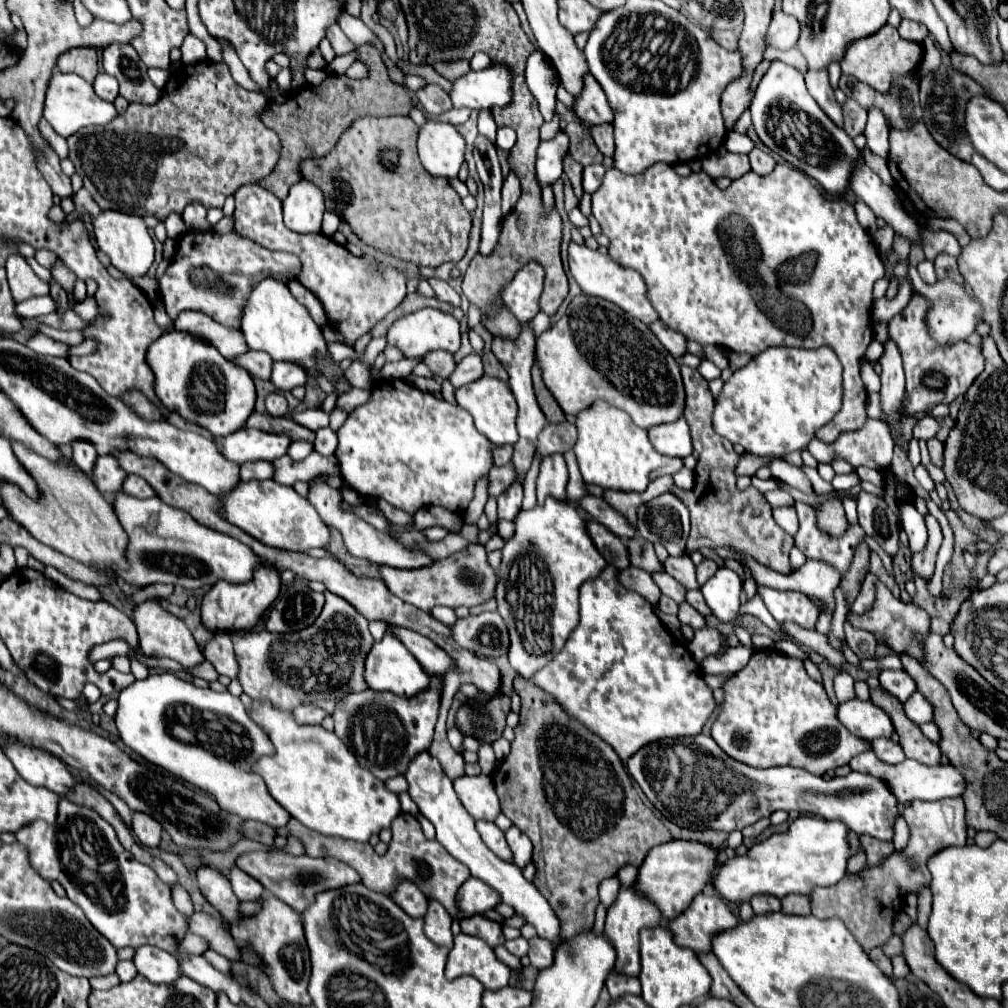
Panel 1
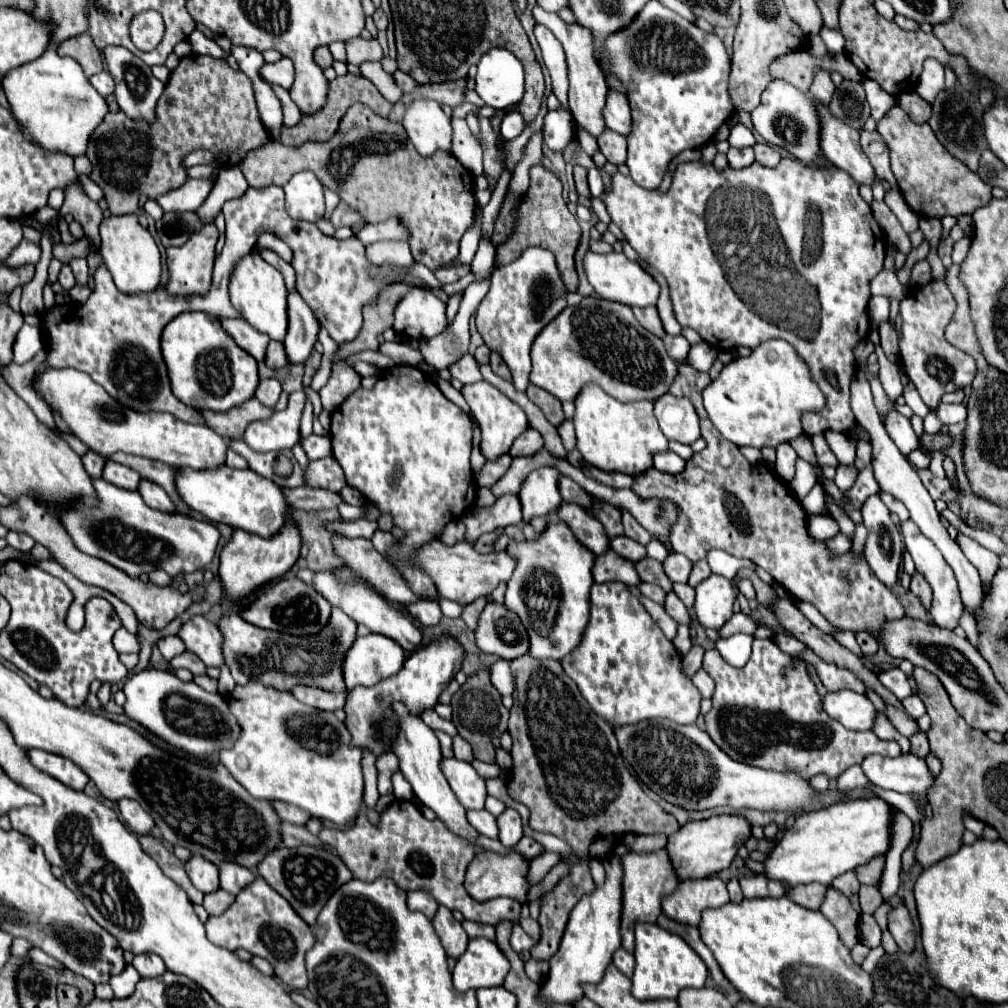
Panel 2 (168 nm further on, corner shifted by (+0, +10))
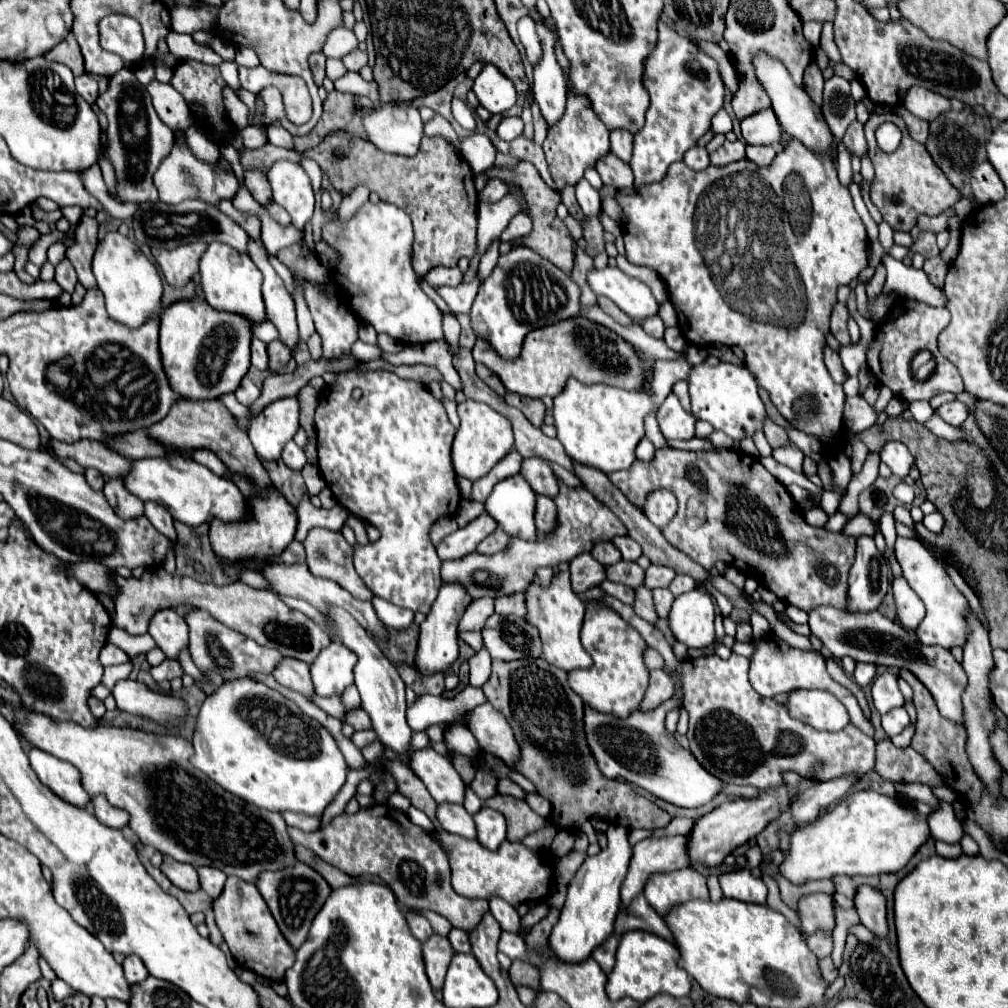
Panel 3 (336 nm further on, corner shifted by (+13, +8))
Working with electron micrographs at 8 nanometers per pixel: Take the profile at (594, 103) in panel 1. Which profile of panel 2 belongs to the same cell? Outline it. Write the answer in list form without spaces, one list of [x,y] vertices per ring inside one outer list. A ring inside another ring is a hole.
[[[609,91],[609,101],[605,105],[605,123],[611,131],[623,137],[631,133],[631,109],[621,93]]]

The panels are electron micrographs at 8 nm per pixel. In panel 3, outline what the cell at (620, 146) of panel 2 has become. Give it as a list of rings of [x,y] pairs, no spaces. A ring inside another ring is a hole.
[[[614,153],[604,155],[604,159],[600,159],[600,163],[596,163],[596,171],[600,173],[600,177],[606,185],[612,185],[616,189],[632,187],[634,175],[630,171],[630,165],[624,163],[622,159],[616,159]]]

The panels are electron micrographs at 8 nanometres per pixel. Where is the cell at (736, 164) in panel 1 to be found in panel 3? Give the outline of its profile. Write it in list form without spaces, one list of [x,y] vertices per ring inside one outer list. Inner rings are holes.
[[[724,141],[724,145],[710,155],[710,163],[724,167],[724,165],[734,163],[734,161],[740,161],[744,157],[746,157],[744,155],[744,143],[740,143],[740,141],[734,141],[734,143]]]

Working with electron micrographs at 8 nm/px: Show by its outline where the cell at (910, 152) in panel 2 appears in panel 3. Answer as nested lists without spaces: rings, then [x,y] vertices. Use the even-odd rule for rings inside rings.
[[[872,113],[870,119],[864,123],[864,133],[866,133],[866,141],[868,141],[868,149],[870,149],[870,159],[876,171],[872,189],[870,189],[870,199],[872,203],[878,207],[878,211],[882,213],[882,219],[898,231],[910,231],[916,225],[918,215],[942,215],[946,209],[954,207],[956,201],[960,201],[960,191],[956,187],[952,187],[952,183],[948,183],[946,175],[936,167],[936,163],[932,161],[932,157],[928,155],[926,147],[922,143],[916,143],[908,131],[904,121],[894,115],[894,113]],[[884,121],[892,121],[898,125],[898,129],[902,131],[902,141],[898,145],[898,149],[894,153],[884,153],[878,149],[876,145],[876,129],[880,123]]]

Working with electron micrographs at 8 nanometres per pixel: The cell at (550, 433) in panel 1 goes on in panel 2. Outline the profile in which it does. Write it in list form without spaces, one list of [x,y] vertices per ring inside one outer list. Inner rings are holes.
[[[529,427],[513,445],[511,445],[511,451],[509,455],[511,457],[523,457],[523,455],[533,455],[537,453],[537,449],[543,447],[543,437],[537,429]]]

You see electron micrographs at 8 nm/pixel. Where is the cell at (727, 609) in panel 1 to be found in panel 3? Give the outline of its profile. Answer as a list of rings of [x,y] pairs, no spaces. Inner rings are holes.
[[[692,589],[690,593],[676,597],[668,621],[670,621],[672,633],[676,635],[678,641],[686,643],[692,649],[702,649],[702,647],[712,645],[712,641],[714,641],[714,617],[716,617],[716,609],[714,609],[712,597],[706,591]]]

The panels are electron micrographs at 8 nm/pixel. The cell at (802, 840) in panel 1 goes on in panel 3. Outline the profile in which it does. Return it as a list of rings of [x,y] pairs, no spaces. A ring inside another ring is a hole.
[[[874,791],[850,793],[830,811],[820,815],[816,823],[796,827],[792,831],[792,847],[778,867],[778,873],[794,885],[804,885],[812,879],[830,879],[836,875],[896,873],[928,839],[930,831],[924,819],[930,811],[932,809],[928,805],[918,803],[918,813],[914,813],[908,803]]]

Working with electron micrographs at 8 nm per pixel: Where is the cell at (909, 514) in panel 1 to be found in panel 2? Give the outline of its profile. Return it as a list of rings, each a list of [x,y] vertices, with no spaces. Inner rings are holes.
[[[911,519],[901,525],[901,535],[903,535],[903,541],[905,541],[905,549],[911,553],[913,561],[915,561],[917,573],[921,573],[933,589],[933,603],[931,603],[931,609],[929,609],[929,613],[933,617],[933,623],[941,629],[953,631],[955,627],[959,627],[959,621],[961,621],[961,615],[963,615],[961,595],[959,595],[957,579],[953,577],[953,569],[949,569],[949,565],[945,563],[941,553],[937,553],[937,547],[917,529],[917,525],[913,525]]]

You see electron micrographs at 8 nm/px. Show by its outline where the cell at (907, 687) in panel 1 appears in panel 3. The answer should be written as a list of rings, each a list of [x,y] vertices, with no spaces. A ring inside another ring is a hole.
[[[882,673],[874,679],[872,683],[872,699],[874,699],[874,707],[880,711],[880,715],[884,715],[886,711],[904,705],[904,697],[898,689],[896,683],[896,675],[892,673]]]

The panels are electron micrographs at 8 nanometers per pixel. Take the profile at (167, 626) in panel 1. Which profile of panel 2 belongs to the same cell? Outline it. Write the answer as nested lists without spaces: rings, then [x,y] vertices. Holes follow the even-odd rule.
[[[165,637],[157,643],[157,647],[159,647],[159,651],[163,653],[163,657],[167,661],[171,661],[173,657],[177,657],[185,651],[185,645],[181,645],[181,641],[177,641],[177,637]]]

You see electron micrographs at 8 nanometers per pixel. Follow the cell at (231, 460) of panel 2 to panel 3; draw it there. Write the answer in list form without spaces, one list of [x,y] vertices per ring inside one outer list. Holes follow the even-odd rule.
[[[194,451],[192,459],[196,459],[196,463],[212,469],[216,475],[228,475],[228,469],[224,467],[224,463],[220,463],[220,457],[214,455],[214,451]]]

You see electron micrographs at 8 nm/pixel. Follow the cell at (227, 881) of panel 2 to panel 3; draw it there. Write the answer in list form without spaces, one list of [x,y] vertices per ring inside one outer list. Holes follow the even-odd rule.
[[[200,867],[198,869],[198,877],[200,877],[200,887],[212,895],[212,899],[216,899],[222,889],[224,889],[224,883],[226,883],[226,875],[224,871],[220,869],[214,869],[214,867]]]

